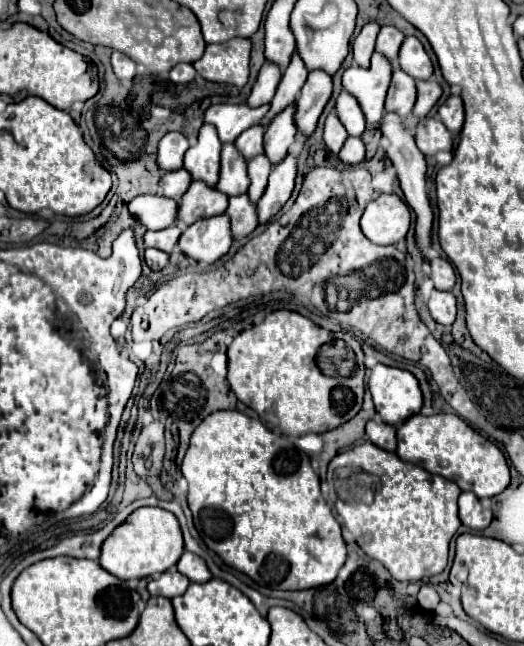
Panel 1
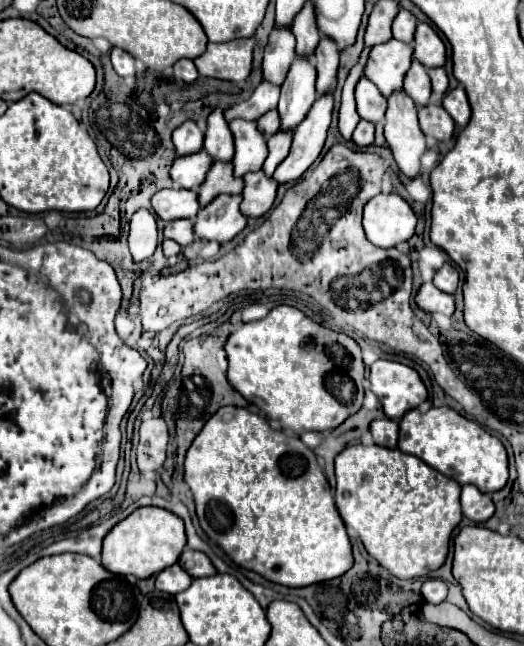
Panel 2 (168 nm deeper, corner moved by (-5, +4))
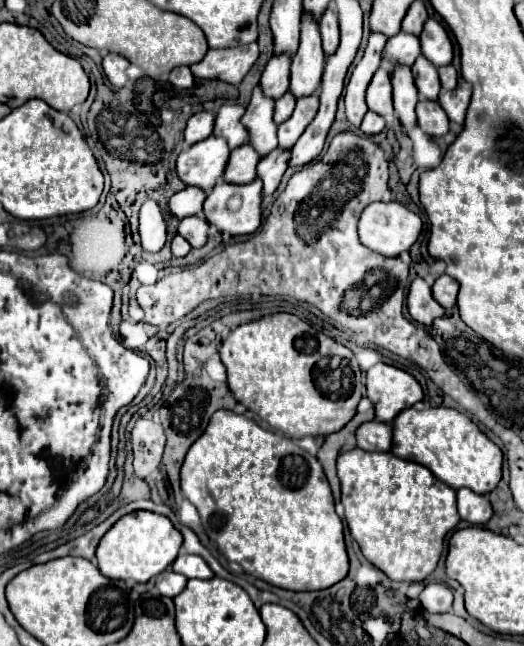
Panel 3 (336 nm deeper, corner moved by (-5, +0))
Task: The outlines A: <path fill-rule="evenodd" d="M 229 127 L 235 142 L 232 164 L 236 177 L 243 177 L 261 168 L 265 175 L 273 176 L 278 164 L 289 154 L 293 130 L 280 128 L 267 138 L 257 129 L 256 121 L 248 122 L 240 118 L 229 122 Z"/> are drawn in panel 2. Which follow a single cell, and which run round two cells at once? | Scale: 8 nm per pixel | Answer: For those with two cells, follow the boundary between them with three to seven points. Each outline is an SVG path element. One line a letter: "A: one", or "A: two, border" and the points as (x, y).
A: two, border (267, 138), (268, 152), (262, 167)

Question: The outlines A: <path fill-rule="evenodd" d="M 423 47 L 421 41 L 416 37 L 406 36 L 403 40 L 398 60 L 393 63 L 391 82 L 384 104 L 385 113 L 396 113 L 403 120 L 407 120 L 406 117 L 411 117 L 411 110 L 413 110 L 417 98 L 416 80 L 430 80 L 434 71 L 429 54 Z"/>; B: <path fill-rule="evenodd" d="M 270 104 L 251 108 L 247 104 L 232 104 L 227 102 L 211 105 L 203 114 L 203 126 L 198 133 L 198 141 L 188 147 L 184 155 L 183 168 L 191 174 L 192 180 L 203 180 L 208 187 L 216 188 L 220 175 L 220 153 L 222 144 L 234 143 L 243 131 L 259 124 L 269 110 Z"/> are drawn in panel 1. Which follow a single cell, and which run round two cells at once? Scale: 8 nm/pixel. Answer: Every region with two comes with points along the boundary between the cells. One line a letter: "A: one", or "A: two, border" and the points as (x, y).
A: two, border (397, 61), (405, 71), (415, 80)
B: two, border (203, 124), (209, 123), (215, 129), (221, 144)

